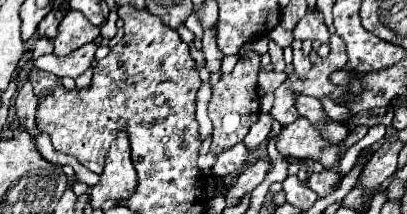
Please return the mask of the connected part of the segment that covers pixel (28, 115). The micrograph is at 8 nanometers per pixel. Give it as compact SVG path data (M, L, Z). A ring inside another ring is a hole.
M26 81L22 85L22 89L18 91L18 97L16 97L16 115L20 119L22 125L26 125L28 129L34 129L36 125L36 105L38 105L38 93L34 93L32 85Z

